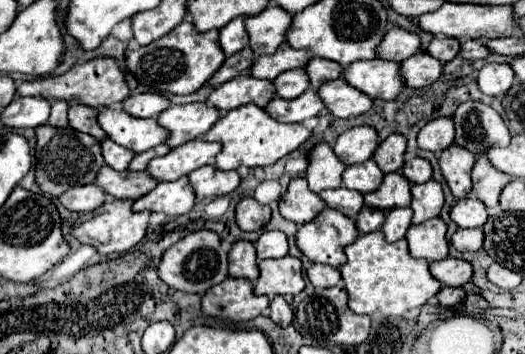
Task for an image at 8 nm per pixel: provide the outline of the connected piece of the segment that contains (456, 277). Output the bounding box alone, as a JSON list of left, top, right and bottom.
[429,257,473,287]

